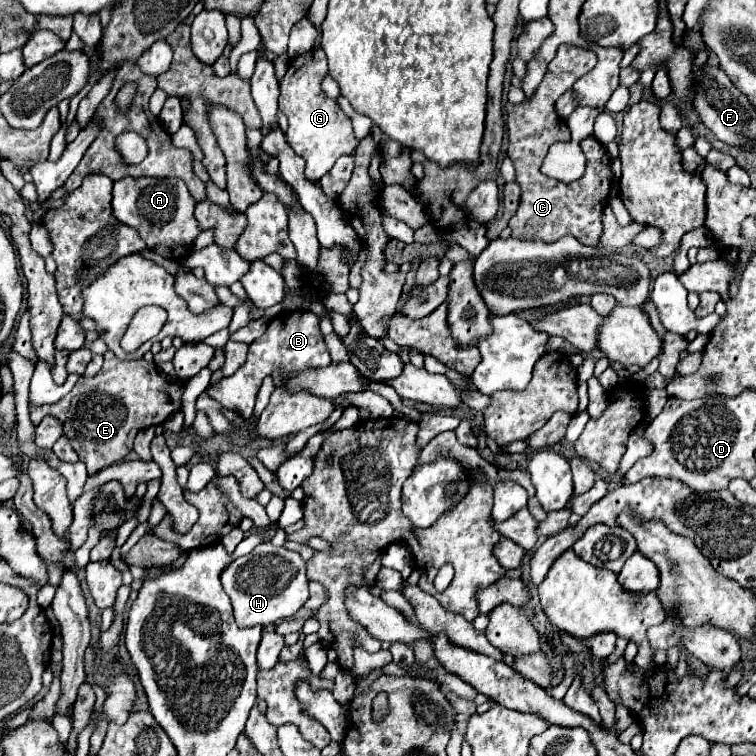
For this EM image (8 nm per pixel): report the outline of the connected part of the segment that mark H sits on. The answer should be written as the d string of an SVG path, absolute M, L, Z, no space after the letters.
M270 541L260 543L248 555L234 559L222 573L222 587L232 601L234 617L240 627L272 625L290 619L310 597L308 583L304 559L294 551L274 547Z

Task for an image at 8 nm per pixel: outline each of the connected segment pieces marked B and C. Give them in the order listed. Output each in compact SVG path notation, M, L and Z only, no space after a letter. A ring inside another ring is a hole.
M292 311L292 313L278 315L276 319L270 321L266 333L250 345L248 359L246 359L244 367L238 369L232 377L220 379L220 383L216 383L214 387L208 387L208 393L218 403L222 403L222 407L240 409L242 419L248 419L254 411L256 395L260 391L264 377L268 377L276 367L284 367L284 377L288 379L302 369L326 367L328 363L332 363L318 323L320 323L320 319L312 311Z
M562 45L554 57L554 61L548 67L548 73L540 87L536 89L534 97L530 101L522 101L520 105L506 103L506 125L508 125L508 157L514 161L516 167L516 181L522 187L522 199L516 215L510 219L512 237L518 239L542 239L546 243L552 243L560 239L562 235L574 233L574 237L582 245L596 247L598 239L602 235L602 211L608 203L610 185L612 185L612 171L610 171L610 155L602 147L600 141L594 137L588 137L582 141L582 151L586 155L586 173L578 181L566 185L562 181L550 179L540 171L540 165L548 153L548 147L554 141L570 141L570 131L566 127L566 121L558 117L554 111L554 103L562 95L562 91L568 91L582 75L592 71L596 65L596 53L578 45Z

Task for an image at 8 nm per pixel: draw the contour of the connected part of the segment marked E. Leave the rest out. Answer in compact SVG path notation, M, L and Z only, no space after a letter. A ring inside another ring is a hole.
M110 351L104 353L104 365L94 377L80 377L74 389L64 395L62 407L60 401L54 405L30 405L30 419L34 425L42 421L44 415L56 415L60 419L60 409L66 411L64 435L70 439L74 451L80 455L80 461L86 465L88 475L96 475L98 471L122 461L132 451L132 441L140 429L148 429L152 425L162 425L168 415L182 407L182 381L164 381L154 363L144 359L140 361L120 361ZM94 395L108 395L110 399L90 399Z

